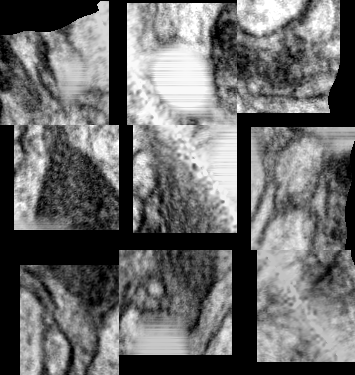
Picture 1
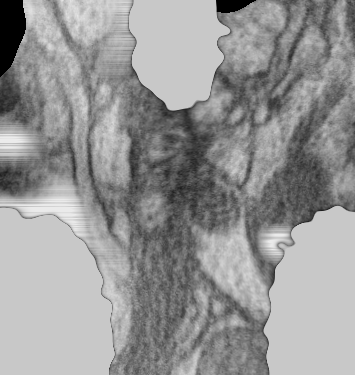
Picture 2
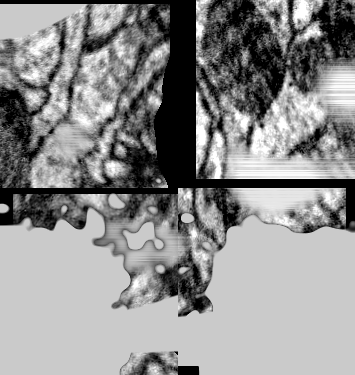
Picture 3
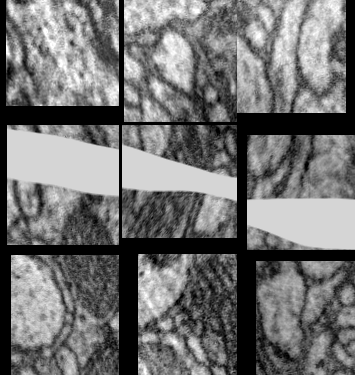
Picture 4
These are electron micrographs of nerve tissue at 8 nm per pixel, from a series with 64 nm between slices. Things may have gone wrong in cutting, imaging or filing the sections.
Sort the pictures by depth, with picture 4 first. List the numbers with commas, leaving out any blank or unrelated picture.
4, 2, 3, 1

